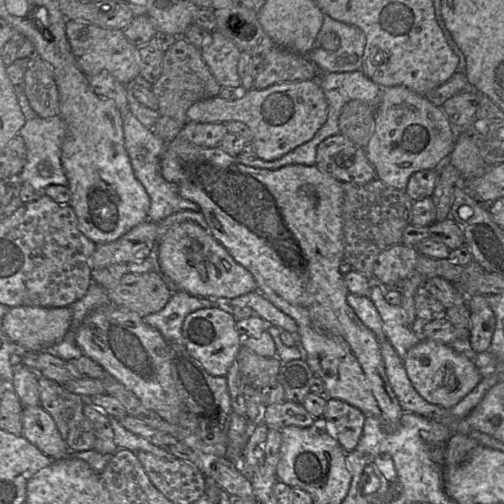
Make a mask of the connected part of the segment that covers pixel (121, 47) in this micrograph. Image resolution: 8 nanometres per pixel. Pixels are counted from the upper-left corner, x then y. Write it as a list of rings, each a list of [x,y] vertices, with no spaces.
[[[68,20],[66,36],[76,62],[86,76],[107,72],[120,83],[127,85],[140,75],[139,48],[127,39],[123,30],[102,28],[79,20]]]

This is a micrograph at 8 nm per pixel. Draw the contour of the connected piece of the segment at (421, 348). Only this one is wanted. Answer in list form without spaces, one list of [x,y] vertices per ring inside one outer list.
[[[423,339],[411,347],[404,358],[407,375],[417,392],[429,403],[451,410],[471,392],[483,373],[467,356],[456,352],[450,345]]]

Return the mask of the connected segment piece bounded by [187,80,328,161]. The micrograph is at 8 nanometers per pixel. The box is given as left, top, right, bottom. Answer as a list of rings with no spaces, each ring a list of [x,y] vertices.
[[[318,80],[285,82],[272,85],[265,89],[243,91],[243,95],[235,100],[226,100],[219,96],[195,102],[187,110],[188,122],[229,123],[239,121],[246,124],[253,134],[252,144],[257,157],[264,161],[277,160],[290,151],[310,141],[324,125],[328,117],[328,103]]]

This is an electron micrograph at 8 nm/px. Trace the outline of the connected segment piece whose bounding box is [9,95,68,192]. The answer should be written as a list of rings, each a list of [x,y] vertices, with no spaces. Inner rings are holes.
[[[17,95],[18,102],[25,117],[25,124],[20,129],[18,135],[25,142],[27,156],[25,165],[15,180],[9,184],[21,186],[25,183],[30,184],[34,189],[44,192],[44,190],[52,185],[60,185],[68,187],[68,180],[64,173],[61,163],[61,145],[66,136],[66,124],[62,118],[57,115],[49,118],[41,118],[31,108],[26,95]],[[40,163],[49,163],[52,169],[50,177],[41,177],[38,172]]]

